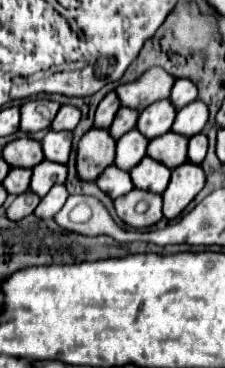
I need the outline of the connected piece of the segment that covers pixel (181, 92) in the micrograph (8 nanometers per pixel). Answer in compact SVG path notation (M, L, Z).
M176 79L174 87L172 87L170 101L172 101L178 109L182 109L184 105L196 101L196 97L198 97L198 89L196 89L196 85L194 85L192 81L188 81L188 79Z

